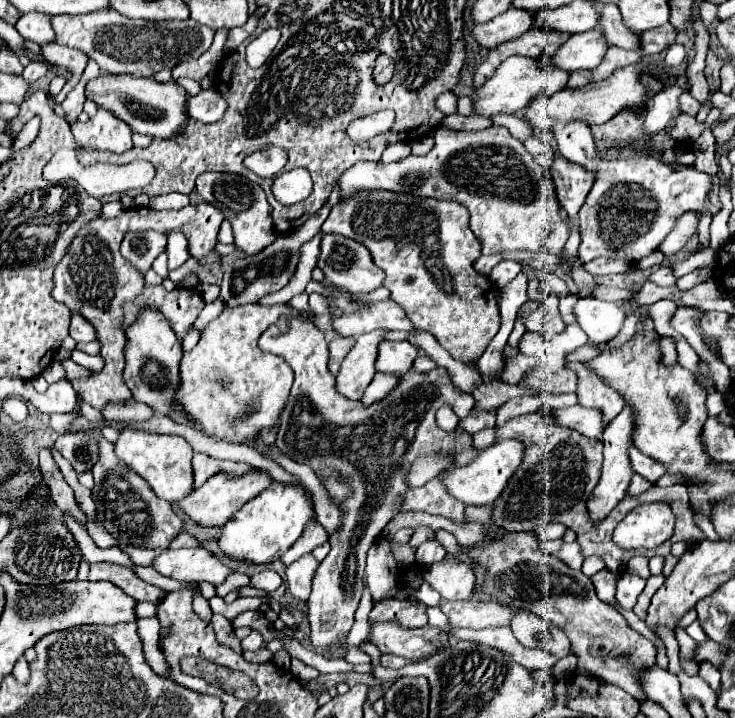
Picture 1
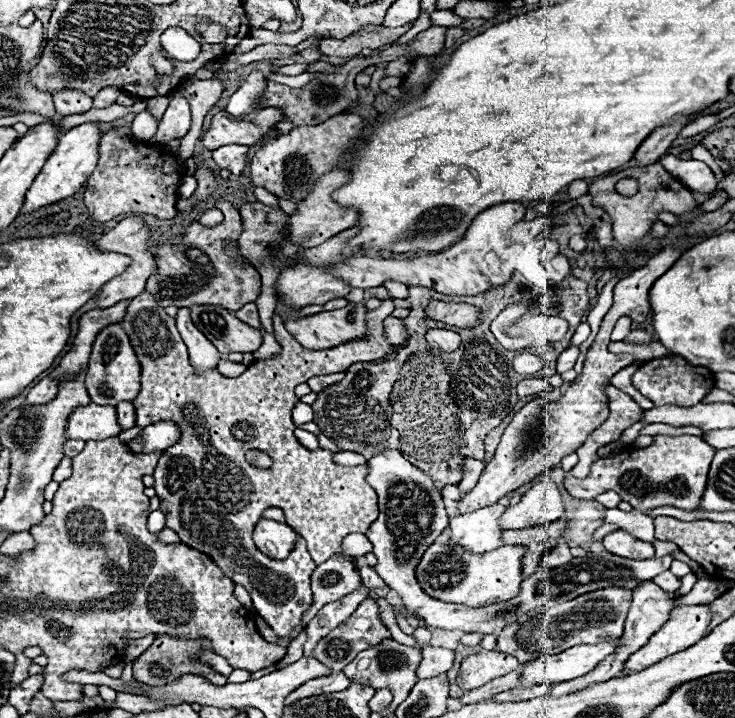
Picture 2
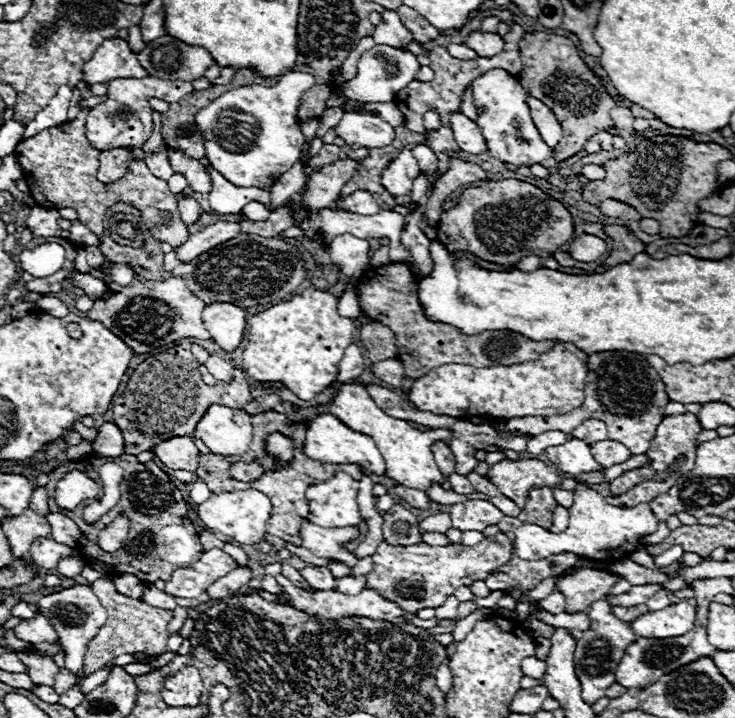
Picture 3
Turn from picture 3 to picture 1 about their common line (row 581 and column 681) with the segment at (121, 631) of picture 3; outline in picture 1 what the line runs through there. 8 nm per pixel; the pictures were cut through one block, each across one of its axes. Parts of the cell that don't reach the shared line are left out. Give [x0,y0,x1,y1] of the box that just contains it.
[680,92,700,116]

